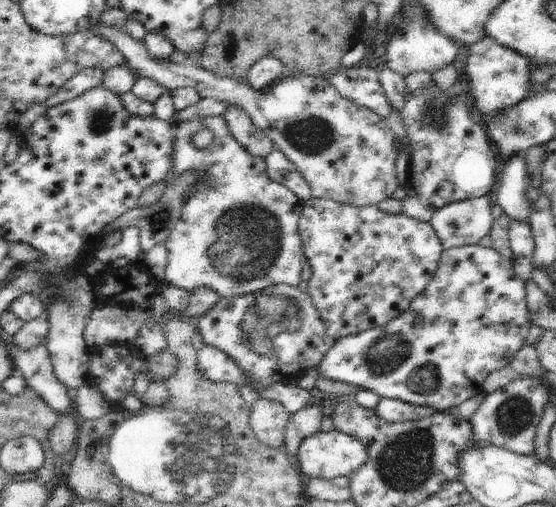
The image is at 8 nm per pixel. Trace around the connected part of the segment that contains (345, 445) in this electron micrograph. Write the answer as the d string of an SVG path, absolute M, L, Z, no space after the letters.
M337 430L319 431L302 440L294 457L297 467L306 480L320 476L323 479L349 477L358 468L361 468L367 459L366 446L363 446L359 439Z

